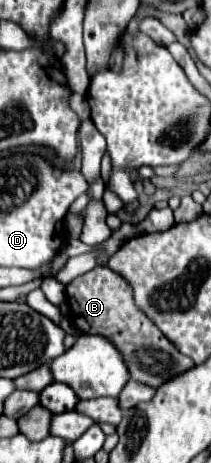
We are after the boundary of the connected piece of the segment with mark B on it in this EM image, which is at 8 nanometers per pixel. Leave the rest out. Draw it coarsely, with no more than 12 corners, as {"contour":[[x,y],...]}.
{"contour":[[108,267],[66,285],[68,319],[106,337],[130,379],[158,387],[194,367]]}

